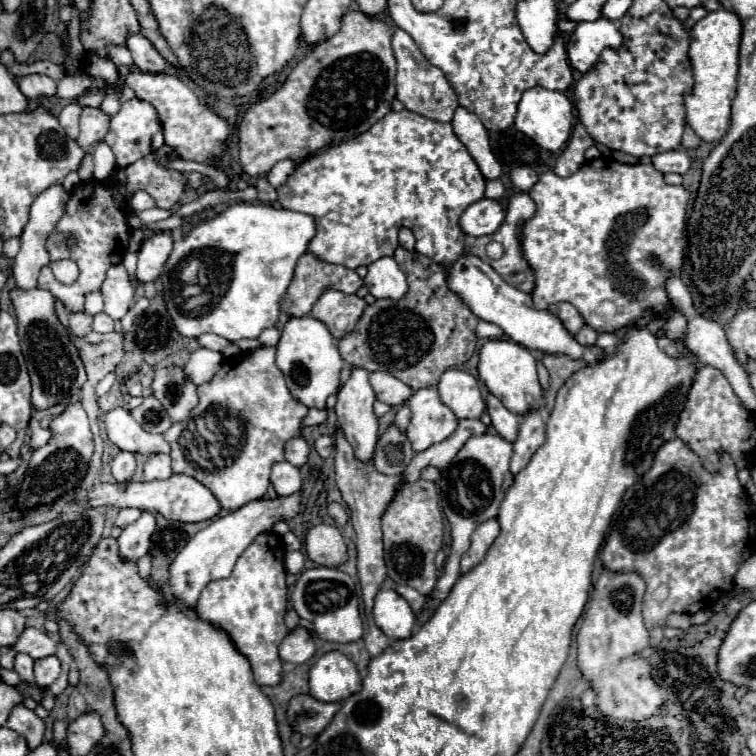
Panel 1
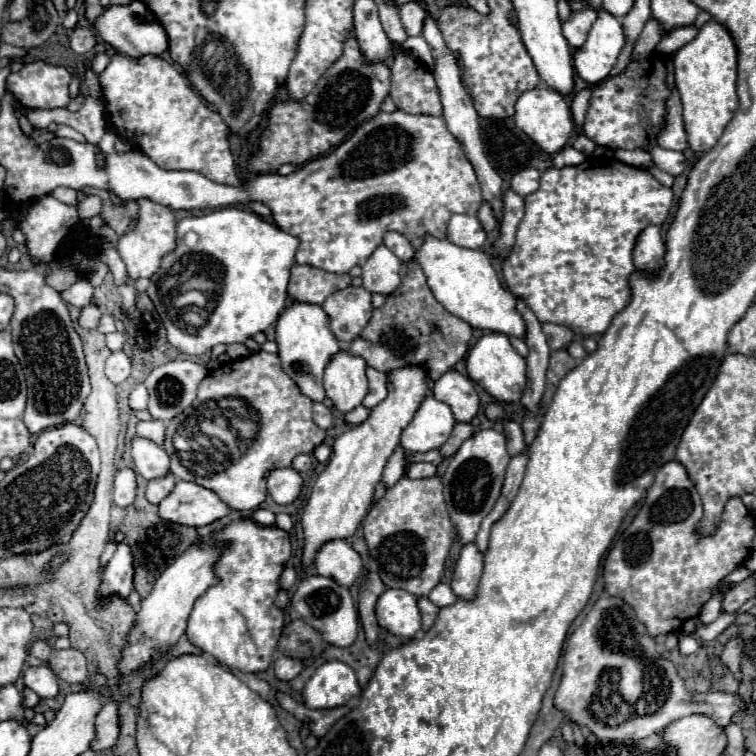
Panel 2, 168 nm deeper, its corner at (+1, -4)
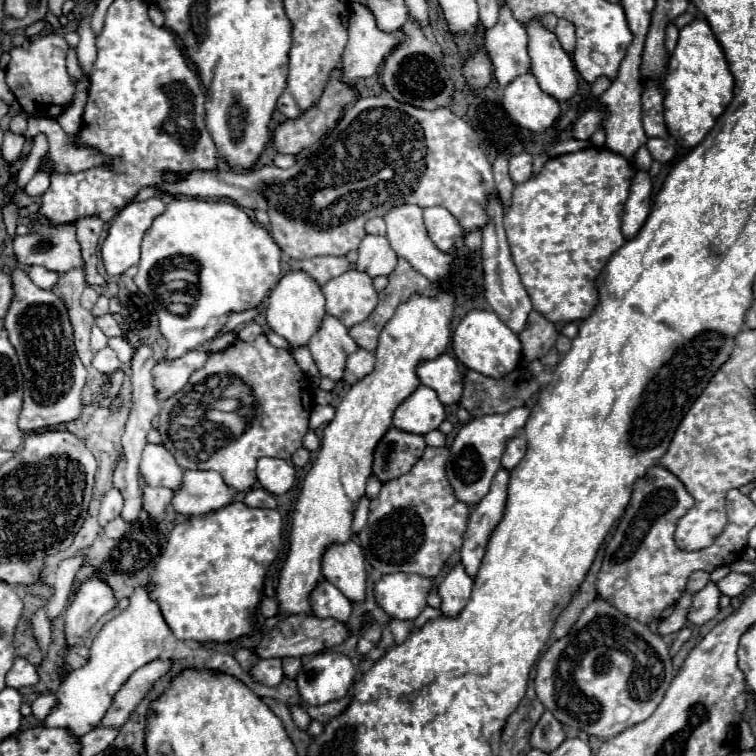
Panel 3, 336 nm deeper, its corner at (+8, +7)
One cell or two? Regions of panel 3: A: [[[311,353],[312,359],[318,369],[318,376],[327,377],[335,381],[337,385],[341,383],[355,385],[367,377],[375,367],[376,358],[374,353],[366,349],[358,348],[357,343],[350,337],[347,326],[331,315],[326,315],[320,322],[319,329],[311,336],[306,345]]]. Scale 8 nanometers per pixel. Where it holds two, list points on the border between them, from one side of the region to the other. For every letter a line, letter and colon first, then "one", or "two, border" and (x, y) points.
A: two, border (357, 347), (346, 359), (342, 376), (343, 382)

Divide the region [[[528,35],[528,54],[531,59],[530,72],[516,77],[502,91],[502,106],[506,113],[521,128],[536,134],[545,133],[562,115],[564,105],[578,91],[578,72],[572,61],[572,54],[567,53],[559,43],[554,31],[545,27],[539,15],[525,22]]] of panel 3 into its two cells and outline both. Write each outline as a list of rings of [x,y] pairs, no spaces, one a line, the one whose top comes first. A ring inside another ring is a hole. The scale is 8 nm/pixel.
[[[539,15],[525,22],[524,29],[528,35],[528,54],[531,59],[530,72],[535,75],[541,89],[556,101],[565,104],[578,91],[578,72],[572,61],[572,54],[567,53],[559,43],[554,31],[545,27]]]
[[[531,72],[511,81],[503,89],[501,100],[509,117],[534,135],[553,128],[564,110],[563,103],[547,95]]]

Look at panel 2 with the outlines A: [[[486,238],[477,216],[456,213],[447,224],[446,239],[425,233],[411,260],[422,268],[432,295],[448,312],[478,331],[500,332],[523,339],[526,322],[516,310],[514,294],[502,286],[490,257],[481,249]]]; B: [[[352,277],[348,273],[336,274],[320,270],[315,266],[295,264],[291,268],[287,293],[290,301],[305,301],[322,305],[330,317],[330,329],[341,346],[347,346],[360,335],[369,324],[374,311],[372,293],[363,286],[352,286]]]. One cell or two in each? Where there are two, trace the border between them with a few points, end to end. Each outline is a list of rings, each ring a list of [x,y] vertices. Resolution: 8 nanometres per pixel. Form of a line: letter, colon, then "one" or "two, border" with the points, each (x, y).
A: two, border (445, 239), (460, 247), (480, 249)
B: two, border (350, 285), (336, 289), (322, 304)

